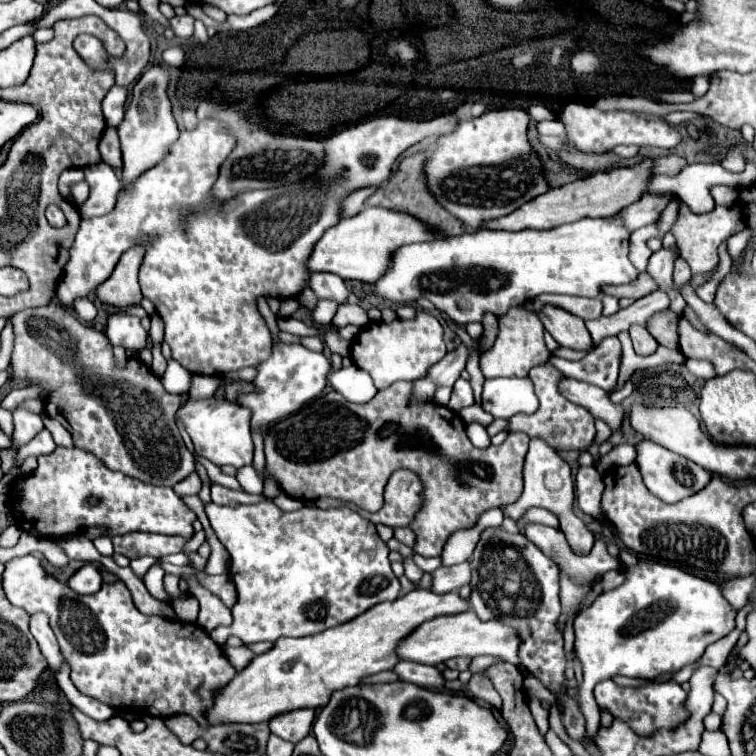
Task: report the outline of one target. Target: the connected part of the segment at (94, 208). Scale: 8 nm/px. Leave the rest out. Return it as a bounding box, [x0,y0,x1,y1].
[79,164,121,218]

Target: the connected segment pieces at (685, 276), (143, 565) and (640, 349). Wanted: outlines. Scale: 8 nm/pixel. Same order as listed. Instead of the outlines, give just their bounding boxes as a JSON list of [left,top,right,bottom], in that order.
[[675,258,691,288],[131,558,157,578],[629,326,657,356]]

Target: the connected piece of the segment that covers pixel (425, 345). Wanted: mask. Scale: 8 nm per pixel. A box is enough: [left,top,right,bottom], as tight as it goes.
[351,310,445,390]

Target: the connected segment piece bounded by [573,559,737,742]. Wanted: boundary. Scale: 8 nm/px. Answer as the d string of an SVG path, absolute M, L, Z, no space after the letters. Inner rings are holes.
M640 560L637 566L629 568L625 584L611 592L603 592L595 602L581 610L573 620L575 630L575 652L583 666L581 684L581 712L585 716L585 740L593 742L593 734L599 728L599 712L593 708L593 686L613 676L629 676L641 680L655 680L663 672L677 672L687 664L693 664L711 642L717 642L735 628L735 610L723 598L717 584L695 578L675 566L659 564L655 560Z

